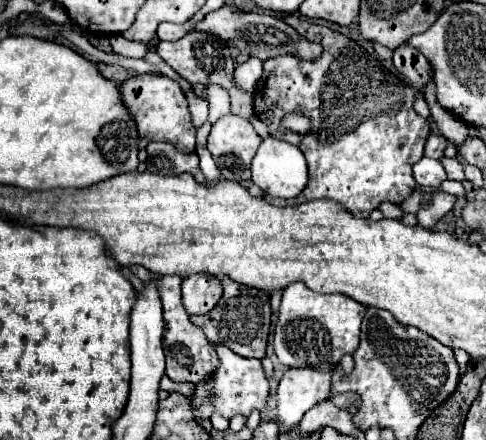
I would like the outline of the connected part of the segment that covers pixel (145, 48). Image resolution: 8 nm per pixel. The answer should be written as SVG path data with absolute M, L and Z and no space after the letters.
M112 34L110 36L110 44L114 48L116 54L120 56L130 56L130 58L144 58L152 46L156 46L160 40L158 36L154 36L150 42L132 42L132 40L126 40L118 34Z

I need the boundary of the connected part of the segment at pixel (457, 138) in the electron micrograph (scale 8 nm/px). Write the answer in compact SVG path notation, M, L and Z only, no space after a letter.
M430 74L428 84L424 86L424 98L426 98L428 106L430 106L432 118L434 118L436 126L438 126L440 134L442 134L446 140L450 140L456 148L462 146L462 144L466 142L466 138L468 138L468 128L466 128L462 122L458 122L450 112L446 112L446 110L438 104L438 100L436 100L436 96L434 96L434 76L432 76L432 74Z

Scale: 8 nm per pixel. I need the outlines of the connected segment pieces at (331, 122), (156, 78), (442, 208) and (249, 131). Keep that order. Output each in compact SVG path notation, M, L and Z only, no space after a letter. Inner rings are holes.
M288 14L282 18L284 22L292 24L292 28L308 38L310 42L318 42L324 50L318 58L306 62L300 60L294 54L268 58L264 60L262 78L254 90L254 112L256 116L268 124L268 130L274 138L284 138L290 144L296 144L302 154L306 156L310 180L304 192L290 200L280 198L268 198L270 204L278 206L296 206L300 202L318 200L318 198L332 198L346 206L354 216L368 218L372 210L376 210L382 202L402 204L416 188L416 180L412 176L412 166L424 156L424 144L430 136L430 122L414 112L414 100L416 90L408 84L404 84L398 76L394 76L390 70L384 68L380 60L370 56L358 42L352 38L320 24L312 24L308 20L302 20L294 14ZM286 112L302 112L304 116L310 116L312 120L312 132L306 136L294 134L282 126L282 116Z
M140 74L120 84L120 92L124 104L132 112L140 138L154 142L172 142L182 152L194 152L196 144L196 128L192 124L192 116L188 110L188 100L178 86L178 82L170 80L162 74Z
M434 192L434 194L424 194L424 206L418 210L418 224L424 228L434 228L440 218L444 218L452 208L456 198L446 192Z
M226 114L212 126L208 150L212 152L226 180L246 182L250 180L250 164L260 142L262 138L248 120Z

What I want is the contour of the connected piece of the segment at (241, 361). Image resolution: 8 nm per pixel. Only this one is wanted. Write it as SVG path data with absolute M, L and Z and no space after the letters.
M218 344L216 350L218 350L220 366L212 378L196 386L194 400L192 400L192 412L200 414L202 418L210 418L214 412L220 412L224 418L232 418L236 414L248 416L252 410L264 410L270 386L268 386L268 378L264 376L264 368L260 360L242 358L222 344Z

